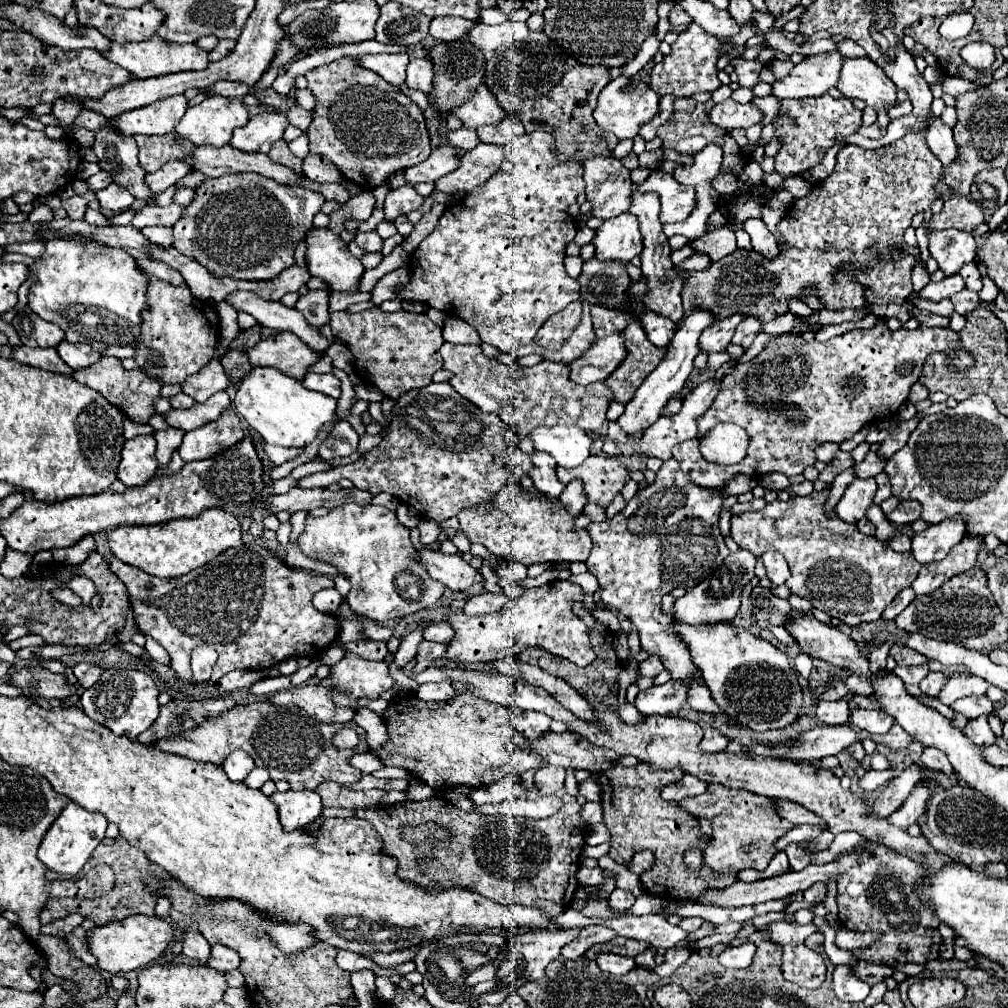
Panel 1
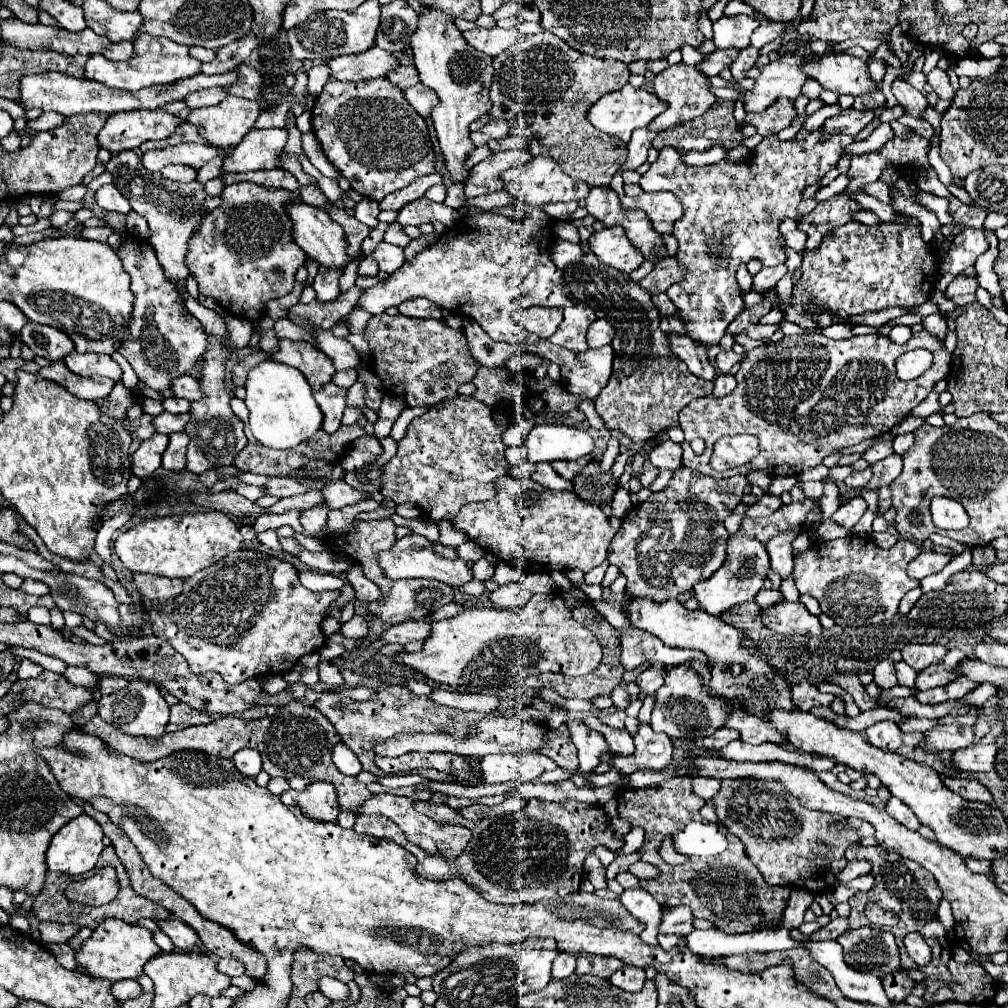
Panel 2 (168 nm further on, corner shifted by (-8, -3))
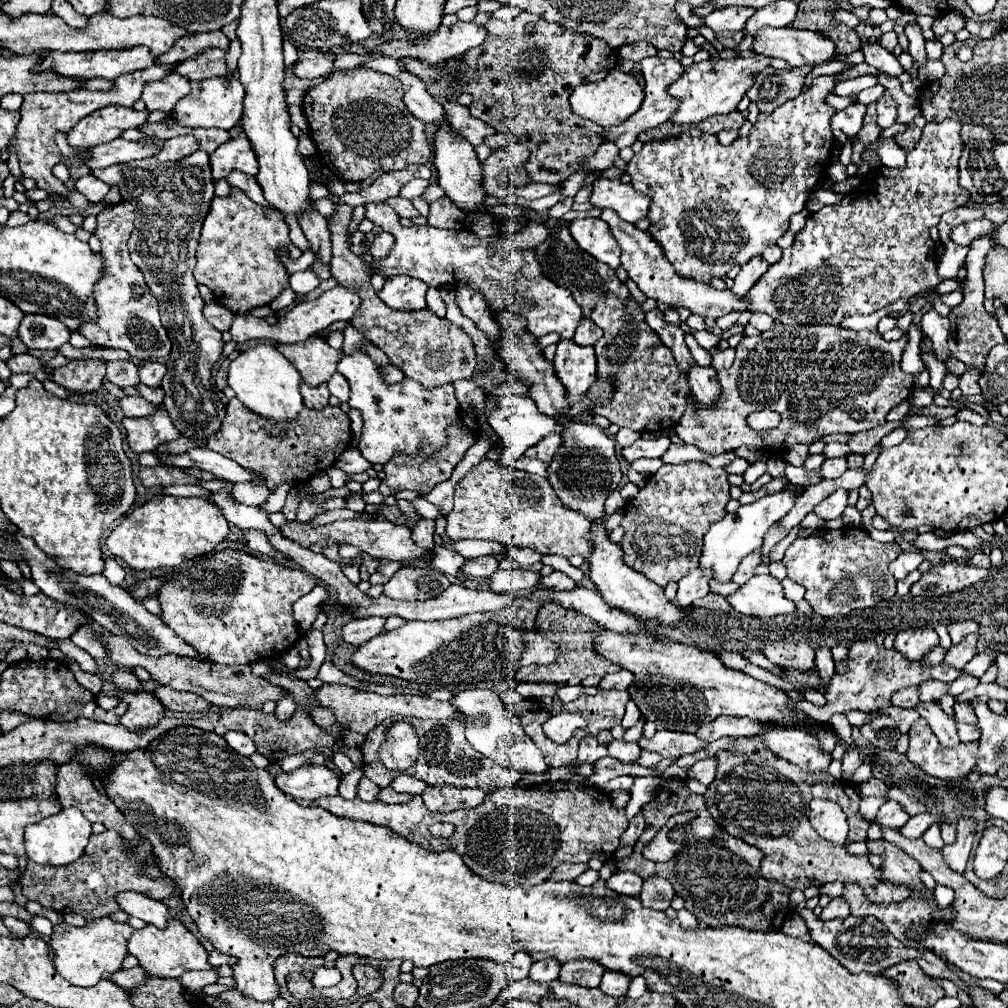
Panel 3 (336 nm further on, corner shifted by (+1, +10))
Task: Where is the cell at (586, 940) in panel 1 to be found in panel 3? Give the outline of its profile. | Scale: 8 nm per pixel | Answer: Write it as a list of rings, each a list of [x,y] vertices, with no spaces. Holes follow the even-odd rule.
[[[556,958],[550,960],[538,960],[532,968],[530,968],[530,978],[536,982],[550,982],[558,978],[558,970],[560,970],[560,962]]]

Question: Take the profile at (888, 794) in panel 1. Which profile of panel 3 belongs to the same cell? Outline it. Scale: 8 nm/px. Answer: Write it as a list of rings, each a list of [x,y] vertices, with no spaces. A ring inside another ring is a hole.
[[[896,800],[884,802],[884,806],[878,810],[878,816],[874,822],[882,826],[892,826],[892,828],[902,828],[908,822],[908,814],[902,810],[902,806]]]

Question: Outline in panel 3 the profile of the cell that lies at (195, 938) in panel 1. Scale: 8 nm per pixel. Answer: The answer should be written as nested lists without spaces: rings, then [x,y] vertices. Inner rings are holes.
[[[120,892],[118,894],[118,904],[120,904],[120,910],[128,912],[130,916],[142,918],[148,924],[154,924],[158,928],[168,926],[170,910],[166,908],[164,902],[146,898],[146,896],[136,894],[136,892]]]

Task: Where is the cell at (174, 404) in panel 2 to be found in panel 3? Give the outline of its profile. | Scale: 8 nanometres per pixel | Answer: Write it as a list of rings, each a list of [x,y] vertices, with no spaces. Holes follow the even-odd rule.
[[[138,384],[138,390],[140,390],[140,396],[144,396],[152,404],[162,404],[164,402],[166,392],[162,388],[150,388],[150,386],[144,386],[144,384]]]

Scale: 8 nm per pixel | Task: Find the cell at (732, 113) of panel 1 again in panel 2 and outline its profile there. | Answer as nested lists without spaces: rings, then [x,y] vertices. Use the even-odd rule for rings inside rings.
[[[779,99],[775,101],[775,105],[769,105],[763,113],[749,113],[747,125],[755,125],[757,133],[767,137],[767,135],[775,135],[781,129],[789,127],[795,117],[797,117],[795,101]]]

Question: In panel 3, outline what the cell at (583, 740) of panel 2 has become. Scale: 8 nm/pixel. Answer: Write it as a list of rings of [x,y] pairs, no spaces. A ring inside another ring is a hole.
[[[584,736],[580,740],[580,750],[578,750],[578,760],[594,764],[598,758],[606,756],[606,746],[598,742],[596,736]]]

